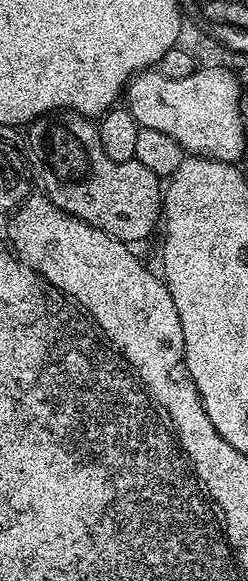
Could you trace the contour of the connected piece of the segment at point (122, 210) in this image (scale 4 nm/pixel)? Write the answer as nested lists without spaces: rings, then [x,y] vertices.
[[[67,110],[39,116],[27,129],[26,140],[34,160],[36,156],[38,180],[47,196],[47,203],[61,208],[67,216],[85,220],[90,226],[110,234],[116,240],[123,240],[129,246],[136,246],[139,240],[146,239],[155,228],[157,231],[162,220],[161,177],[146,170],[146,166],[142,166],[142,162],[136,159],[114,162],[114,158],[108,157],[106,150],[102,150],[100,129],[89,117]]]

